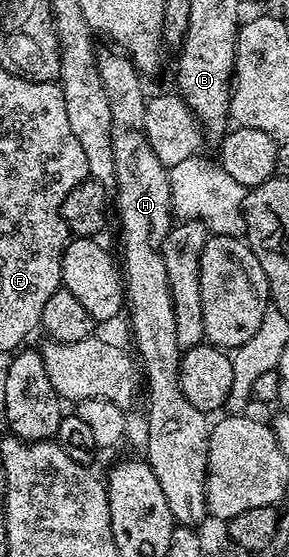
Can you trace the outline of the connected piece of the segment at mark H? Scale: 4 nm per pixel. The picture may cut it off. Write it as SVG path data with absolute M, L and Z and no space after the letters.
M112 50L116 52L101 51L96 57L96 65L100 71L102 82L108 91L108 101L110 102L110 114L112 115L112 130L111 138L114 146L114 164L116 166L116 187L115 191L119 195L114 198L114 212L120 215L120 244L124 247L124 264L122 260L122 280L126 285L126 308L130 313L130 340L134 345L136 344L135 355L140 355L139 363L142 365L143 373L146 375L146 384L148 380L148 456L146 455L146 463L154 470L154 474L158 478L158 484L162 486L162 494L166 494L166 502L170 502L170 510L172 511L175 523L180 526L200 526L203 522L204 516L209 515L208 511L208 433L210 431L210 420L203 412L199 412L194 406L190 406L190 402L186 398L186 394L182 394L182 386L180 385L180 357L182 349L178 346L178 340L174 338L174 310L172 309L172 299L170 298L170 286L168 285L168 275L166 274L166 262L162 258L160 248L166 242L168 231L172 229L174 223L174 205L172 202L172 195L170 194L170 186L168 185L168 169L164 167L162 162L158 162L158 158L154 154L154 150L148 141L148 135L144 132L146 130L146 95L140 89L140 79L142 73L135 64L132 63L132 57L120 50Z

